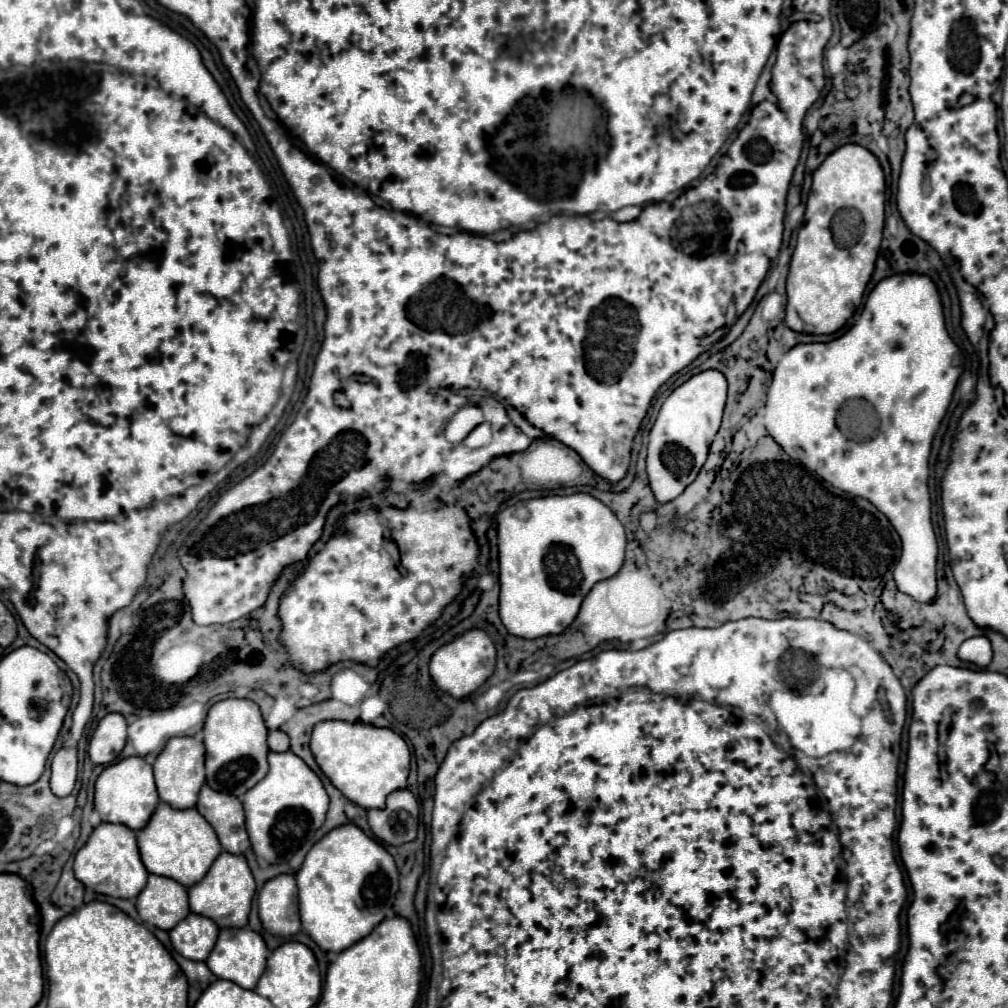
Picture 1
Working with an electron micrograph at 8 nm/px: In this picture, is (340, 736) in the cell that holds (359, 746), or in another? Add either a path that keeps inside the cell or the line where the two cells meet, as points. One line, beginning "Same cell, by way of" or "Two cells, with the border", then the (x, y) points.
Same cell, by way of (347, 747)

